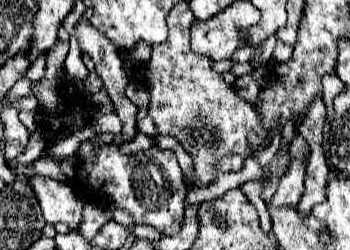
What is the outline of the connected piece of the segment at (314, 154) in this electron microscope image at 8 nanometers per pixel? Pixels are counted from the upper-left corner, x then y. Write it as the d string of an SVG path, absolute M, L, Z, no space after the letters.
M322 129L322 141L320 145L309 145L310 147L310 159L308 159L308 165L306 165L306 177L304 177L304 195L300 199L300 211L308 211L312 209L312 205L316 203L322 203L324 201L324 185L329 179L329 167L327 166L327 159L323 150L323 129Z

